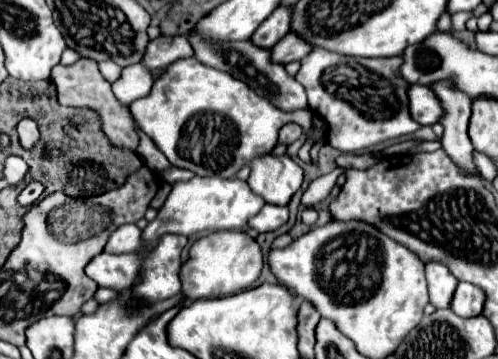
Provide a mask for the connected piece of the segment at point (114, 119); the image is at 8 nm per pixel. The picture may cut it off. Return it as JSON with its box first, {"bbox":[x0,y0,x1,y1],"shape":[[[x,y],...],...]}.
{"bbox":[52,58,138,150],"shape":[[[80,58],[70,66],[54,66],[52,68],[52,80],[56,82],[58,88],[58,102],[60,106],[68,106],[68,108],[90,108],[94,110],[100,120],[102,120],[102,128],[104,134],[110,138],[110,142],[118,148],[128,148],[128,150],[136,150],[138,148],[138,134],[134,130],[134,120],[128,114],[128,106],[120,106],[110,90],[110,82],[104,80],[104,76],[98,70],[98,62],[90,60],[90,58]]]}

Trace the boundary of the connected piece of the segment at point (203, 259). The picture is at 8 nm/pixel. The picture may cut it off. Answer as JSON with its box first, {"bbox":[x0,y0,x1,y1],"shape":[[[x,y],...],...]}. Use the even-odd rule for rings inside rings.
{"bbox":[180,232,262,300],"shape":[[[214,232],[192,244],[190,260],[182,264],[180,280],[186,296],[196,300],[208,296],[236,294],[248,288],[260,276],[260,270],[262,270],[262,250],[254,238],[250,238],[244,232]]]}

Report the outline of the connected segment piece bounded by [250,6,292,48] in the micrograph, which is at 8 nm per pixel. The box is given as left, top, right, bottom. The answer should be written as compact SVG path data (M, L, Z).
M280 6L278 10L274 10L274 14L270 14L270 18L266 18L266 22L262 22L262 26L258 26L258 30L252 34L250 40L256 46L272 48L280 38L284 38L290 32L290 24L292 24L292 6Z

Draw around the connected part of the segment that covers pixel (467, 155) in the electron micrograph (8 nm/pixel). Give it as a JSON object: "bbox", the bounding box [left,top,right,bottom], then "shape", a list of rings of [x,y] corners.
{"bbox":[432,82,476,176],"shape":[[[438,82],[438,86],[432,86],[432,90],[442,98],[442,106],[446,106],[446,114],[442,116],[444,136],[442,136],[442,150],[450,156],[450,160],[470,176],[476,176],[476,164],[472,160],[472,142],[468,138],[468,118],[470,118],[470,100],[454,90],[450,82]]]}

